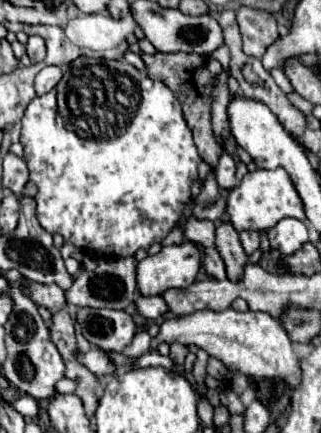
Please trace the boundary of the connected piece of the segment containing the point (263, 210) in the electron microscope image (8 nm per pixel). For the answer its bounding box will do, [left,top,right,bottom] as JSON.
[227,168,305,232]

